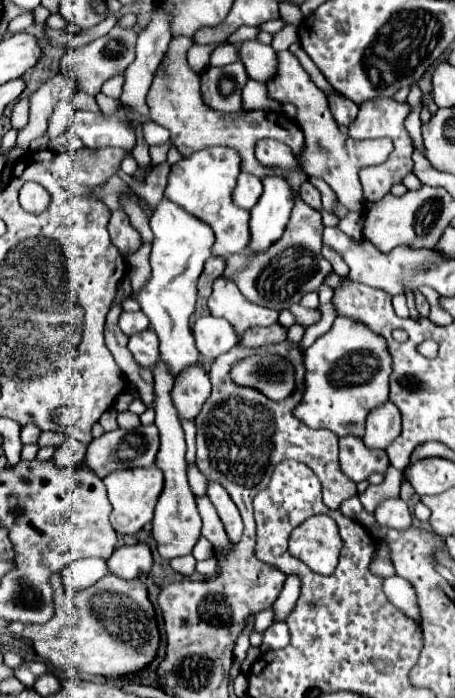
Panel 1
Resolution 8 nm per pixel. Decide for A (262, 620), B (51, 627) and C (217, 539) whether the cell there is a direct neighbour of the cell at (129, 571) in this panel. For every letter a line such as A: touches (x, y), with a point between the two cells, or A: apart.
A: apart
B: touches (124, 578)
C: apart

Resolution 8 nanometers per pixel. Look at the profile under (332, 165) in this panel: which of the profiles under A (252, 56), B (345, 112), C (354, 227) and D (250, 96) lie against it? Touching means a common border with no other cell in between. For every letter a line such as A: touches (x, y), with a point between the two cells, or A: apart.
A: touches (275, 69)
B: touches (331, 111)
C: touches (352, 211)
D: touches (269, 96)

